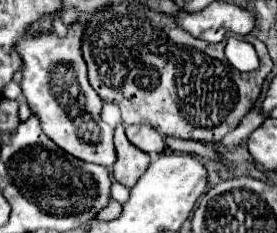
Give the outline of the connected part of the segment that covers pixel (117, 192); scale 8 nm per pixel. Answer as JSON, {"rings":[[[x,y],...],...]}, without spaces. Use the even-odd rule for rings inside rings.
{"rings":[[[115,180],[112,181],[111,196],[116,199],[119,203],[124,204],[129,199],[130,190],[124,185],[117,183]]]}

